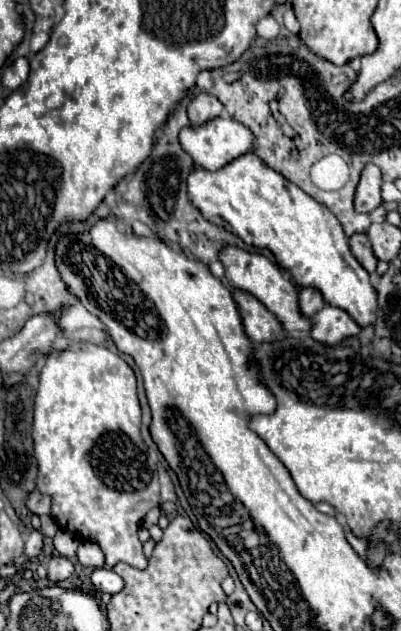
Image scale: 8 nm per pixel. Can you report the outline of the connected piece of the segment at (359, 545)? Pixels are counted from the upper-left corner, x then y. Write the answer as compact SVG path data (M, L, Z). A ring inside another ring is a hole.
M344 527L344 533L346 533L346 539L348 539L348 543L352 545L352 549L354 549L360 557L364 557L364 553L366 553L366 541L360 539L360 537L356 537L348 527Z

